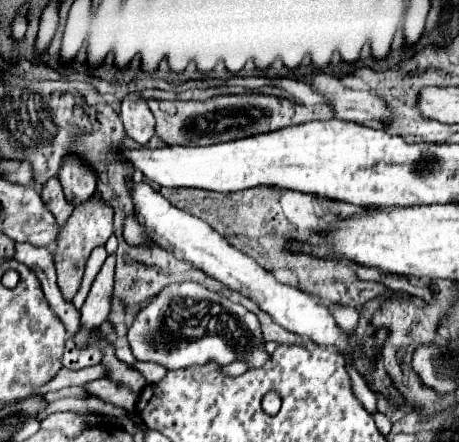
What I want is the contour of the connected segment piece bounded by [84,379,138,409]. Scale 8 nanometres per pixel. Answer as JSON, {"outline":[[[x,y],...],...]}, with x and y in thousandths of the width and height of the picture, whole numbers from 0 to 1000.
{"outline":[[[209,857],[183,871],[187,885],[205,889],[209,898],[227,903],[231,912],[244,912],[253,921],[270,921],[270,925],[292,925],[301,894],[292,894],[279,876],[261,876],[253,867],[244,867],[240,857]]]}

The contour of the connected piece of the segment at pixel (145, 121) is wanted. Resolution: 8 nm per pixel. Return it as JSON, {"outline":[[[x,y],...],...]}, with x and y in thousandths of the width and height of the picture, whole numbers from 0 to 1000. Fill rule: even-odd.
{"outline":[[[279,210],[266,224],[261,265],[275,292],[275,305],[301,319],[305,328],[318,328],[327,310],[336,305],[336,265],[318,238],[318,229],[301,224],[301,210]]]}

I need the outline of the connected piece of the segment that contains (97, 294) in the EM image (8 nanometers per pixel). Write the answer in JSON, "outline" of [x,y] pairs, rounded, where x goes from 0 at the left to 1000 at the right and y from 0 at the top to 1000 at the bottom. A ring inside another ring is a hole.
{"outline":[[[244,572],[227,590],[218,618],[209,622],[209,631],[200,640],[200,654],[174,699],[179,749],[161,762],[166,785],[187,785],[196,744],[214,740],[240,713],[240,681],[244,681],[244,649],[248,649],[248,600],[253,600],[253,577]]]}

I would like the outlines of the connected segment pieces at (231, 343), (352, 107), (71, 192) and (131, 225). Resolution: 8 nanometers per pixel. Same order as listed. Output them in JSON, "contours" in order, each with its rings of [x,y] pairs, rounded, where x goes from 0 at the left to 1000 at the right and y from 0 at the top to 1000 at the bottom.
{"contours":[[[[414,636],[353,654],[344,676],[301,708],[288,740],[279,740],[275,762],[301,817],[331,817],[362,835],[401,835],[414,826],[449,826],[458,817],[475,826],[532,817],[540,835],[558,835],[588,812],[553,708],[505,686],[497,672]]],[[[684,165],[675,174],[654,174],[649,183],[675,192],[684,206],[706,215],[728,251],[728,265],[736,269],[806,287],[832,287],[832,278],[850,260],[841,233],[828,219],[810,215],[806,206],[758,201],[728,170]]],[[[153,355],[153,364],[135,364],[126,400],[139,423],[144,450],[161,464],[187,455],[209,432],[205,382],[187,382],[187,373],[179,373],[179,364],[161,364],[161,355]]],[[[279,495],[275,500],[275,509],[270,509],[270,536],[275,536],[275,545],[283,554],[314,550],[318,532],[327,532],[327,527],[314,518],[314,509],[305,500],[296,500],[296,495]]]]}

